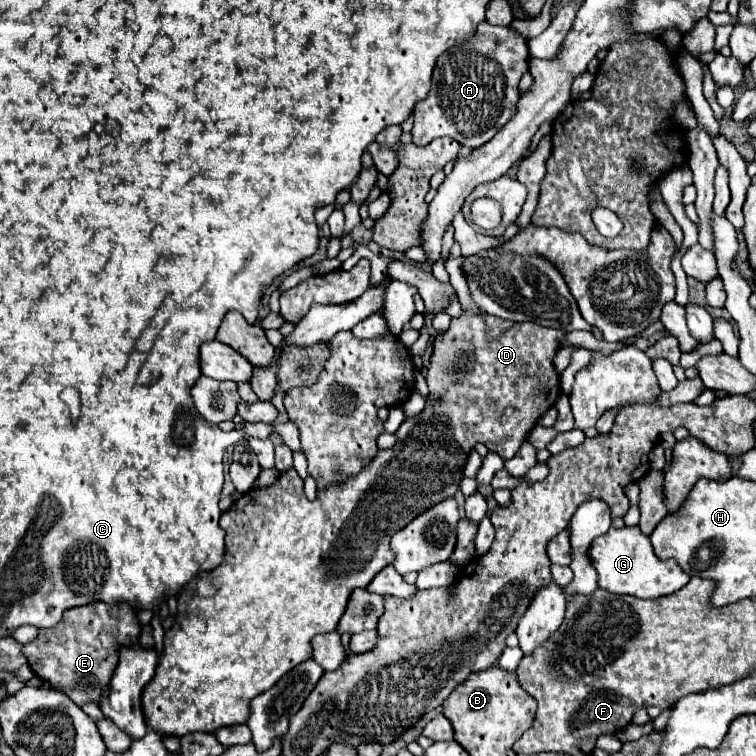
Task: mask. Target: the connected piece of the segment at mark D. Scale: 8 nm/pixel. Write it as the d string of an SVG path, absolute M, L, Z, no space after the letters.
M462 312L458 318L452 318L452 324L448 330L438 332L434 338L434 350L432 350L432 358L430 358L430 366L426 372L426 382L430 388L430 396L426 398L426 406L420 414L406 418L402 422L402 426L396 432L396 446L388 448L388 450L378 450L376 458L372 458L372 462L368 462L368 466L364 466L364 470L360 470L360 474L346 478L344 482L336 482L336 486L328 486L328 490L318 490L316 500L308 500L304 494L304 480L298 476L296 468L288 468L284 474L278 476L278 480L268 486L268 488L252 488L246 494L242 494L232 506L230 510L226 510L220 518L220 526L226 532L226 554L222 564L208 572L208 574L200 574L204 590L200 580L192 580L184 592L180 592L178 596L178 616L172 624L172 628L164 634L164 650L156 668L156 676L154 680L146 686L144 694L142 694L142 704L144 704L144 714L148 718L148 726L156 728L156 732L160 734L172 734L172 736L184 736L188 732L214 732L222 726L232 726L232 724L244 724L250 718L250 702L254 696L270 690L284 674L288 674L294 666L298 666L300 662L306 662L308 658L312 658L312 646L310 640L316 634L328 634L338 626L340 616L346 610L346 602L352 594L352 590L356 588L366 588L372 578L386 566L392 564L392 550L388 550L388 542L392 538L392 534L396 534L396 530L402 530L408 522L412 522L412 518L416 518L420 512L428 510L428 506L434 506L436 502L442 502L446 498L452 498L458 492L460 480L462 480L462 470L468 462L468 454L474 450L474 446L478 442L486 444L490 452L496 452L502 460L508 460L516 454L516 450L520 450L522 442L526 442L530 430L538 424L538 420L542 418L542 414L554 406L556 398L560 396L560 374L556 372L554 366L554 356L558 352L558 348L564 346L568 332L564 330L554 330L554 328L544 328L540 324L532 324L532 322L522 322L522 324L514 324L508 320L500 320L496 316L490 316L486 312L480 314L472 314L472 312Z

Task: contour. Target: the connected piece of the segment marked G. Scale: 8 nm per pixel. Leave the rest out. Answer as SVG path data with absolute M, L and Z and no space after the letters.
M638 526L634 528L610 528L606 534L598 536L590 546L590 558L594 568L598 570L598 584L600 588L612 594L630 594L636 598L660 598L674 594L676 590L684 588L690 582L690 574L680 570L676 560L660 562L656 558L650 538L640 532Z

